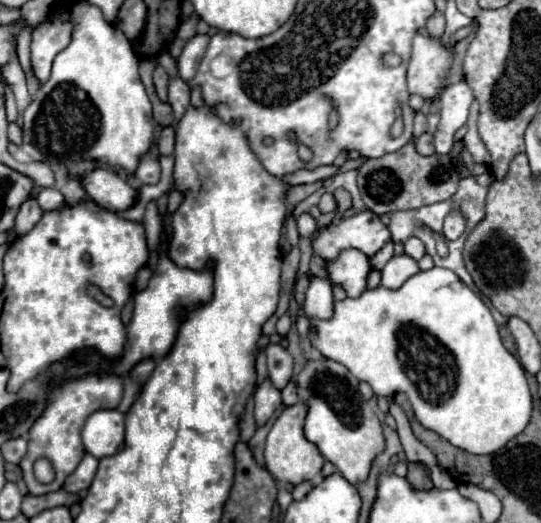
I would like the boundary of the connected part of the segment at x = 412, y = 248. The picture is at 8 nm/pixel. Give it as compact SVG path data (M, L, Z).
M411 236L411 238L405 242L405 252L407 252L409 256L413 256L415 260L419 260L419 258L425 254L425 244L423 244L419 238Z

